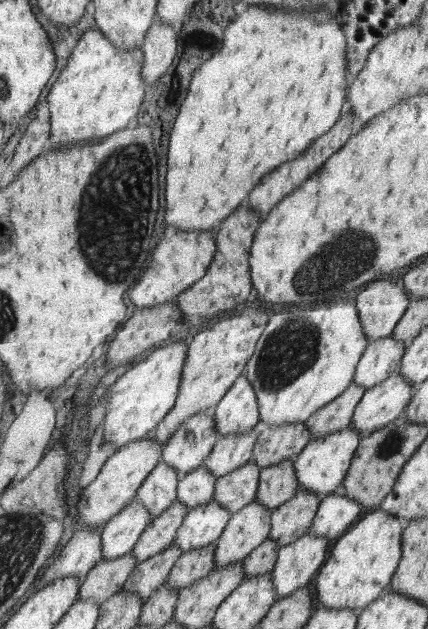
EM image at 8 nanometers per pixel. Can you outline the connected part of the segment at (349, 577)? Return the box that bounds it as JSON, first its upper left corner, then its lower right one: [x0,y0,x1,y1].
[315,509,408,611]

